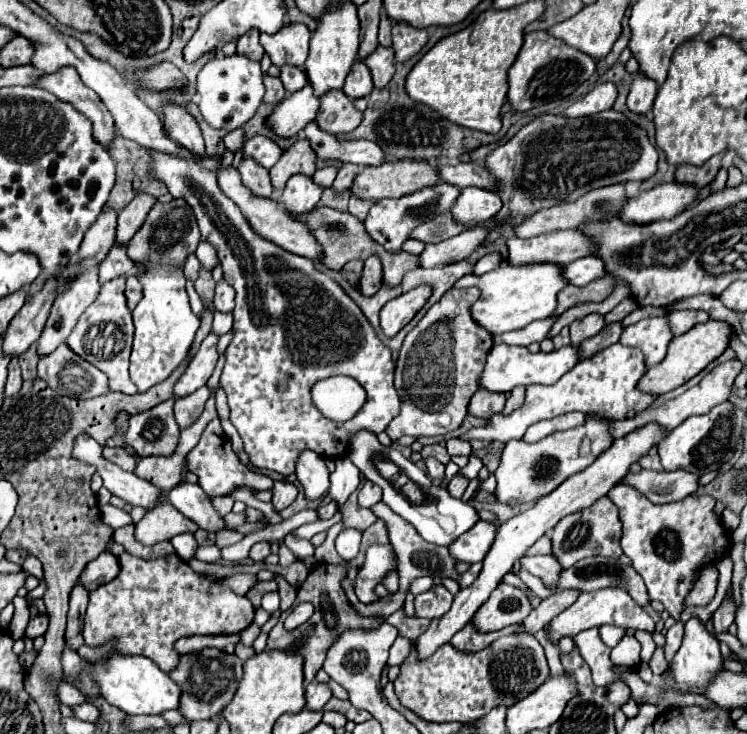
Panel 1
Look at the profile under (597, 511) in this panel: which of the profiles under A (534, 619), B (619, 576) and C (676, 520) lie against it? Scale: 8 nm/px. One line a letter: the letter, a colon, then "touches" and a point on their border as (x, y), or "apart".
A: apart
B: touches (590, 556)
C: touches (620, 522)

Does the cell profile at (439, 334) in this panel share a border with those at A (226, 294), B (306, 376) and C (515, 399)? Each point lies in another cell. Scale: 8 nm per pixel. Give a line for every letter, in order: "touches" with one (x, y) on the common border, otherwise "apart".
A: apart
B: touches (398, 396)
C: apart

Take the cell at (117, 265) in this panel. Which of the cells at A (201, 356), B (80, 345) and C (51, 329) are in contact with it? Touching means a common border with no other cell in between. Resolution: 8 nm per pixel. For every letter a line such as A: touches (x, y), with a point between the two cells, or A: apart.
A: apart
B: touches (114, 277)
C: touches (98, 275)

